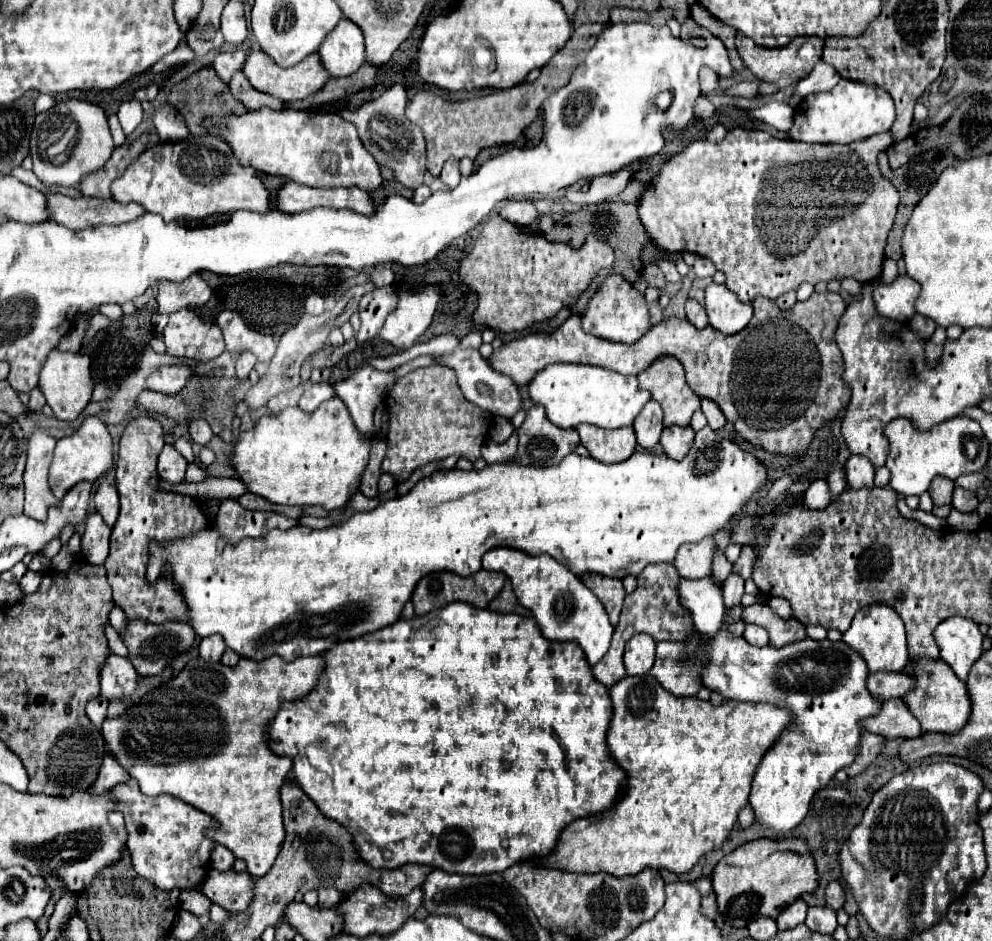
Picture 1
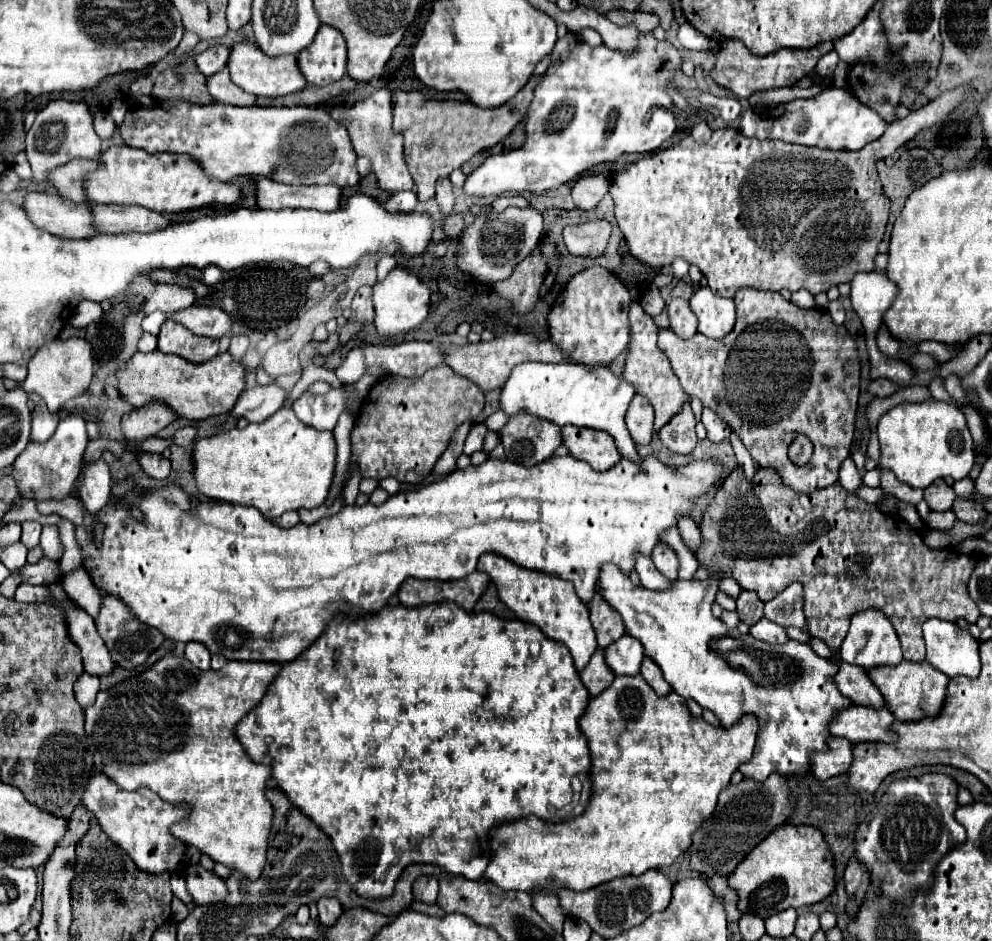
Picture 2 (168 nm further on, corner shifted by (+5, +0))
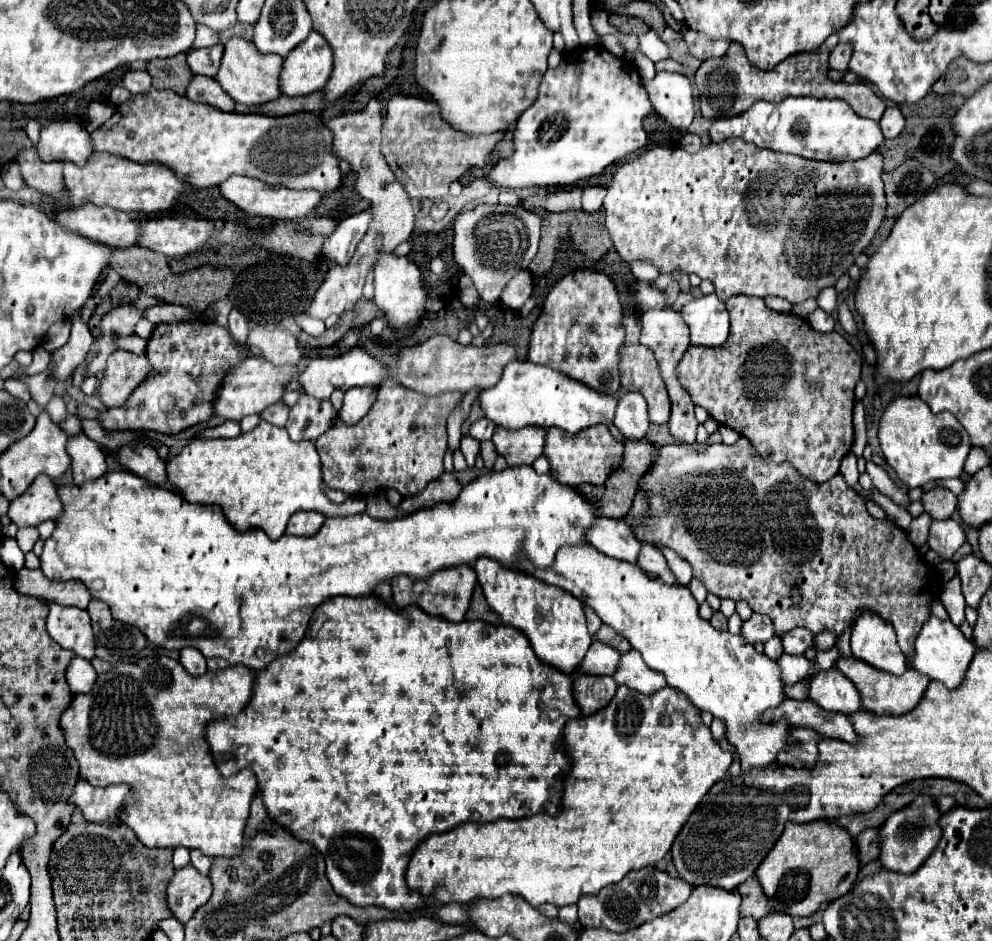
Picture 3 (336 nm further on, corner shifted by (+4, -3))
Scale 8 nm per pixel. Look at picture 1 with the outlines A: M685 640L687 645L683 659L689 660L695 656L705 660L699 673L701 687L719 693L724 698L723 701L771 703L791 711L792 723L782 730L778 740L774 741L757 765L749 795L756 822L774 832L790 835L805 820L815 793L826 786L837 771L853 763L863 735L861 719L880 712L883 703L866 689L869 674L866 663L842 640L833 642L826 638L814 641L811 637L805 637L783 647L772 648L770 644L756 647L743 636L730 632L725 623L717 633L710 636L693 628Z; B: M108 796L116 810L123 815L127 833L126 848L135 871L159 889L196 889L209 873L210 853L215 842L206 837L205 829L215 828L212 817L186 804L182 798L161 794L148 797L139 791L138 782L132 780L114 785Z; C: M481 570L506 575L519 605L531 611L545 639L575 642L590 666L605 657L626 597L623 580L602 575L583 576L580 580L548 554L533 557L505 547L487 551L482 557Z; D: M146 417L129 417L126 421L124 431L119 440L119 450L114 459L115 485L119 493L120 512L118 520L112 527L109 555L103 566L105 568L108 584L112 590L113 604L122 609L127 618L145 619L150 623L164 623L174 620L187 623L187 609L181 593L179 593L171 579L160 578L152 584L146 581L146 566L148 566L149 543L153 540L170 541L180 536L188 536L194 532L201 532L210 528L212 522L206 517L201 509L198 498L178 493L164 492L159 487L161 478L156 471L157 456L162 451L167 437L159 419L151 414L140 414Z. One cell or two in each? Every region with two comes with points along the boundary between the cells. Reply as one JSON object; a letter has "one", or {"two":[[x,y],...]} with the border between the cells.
{"A":"one","B":"one","C":{"two":[[583,580],[582,583],[597,598],[614,628]]},"D":"one"}

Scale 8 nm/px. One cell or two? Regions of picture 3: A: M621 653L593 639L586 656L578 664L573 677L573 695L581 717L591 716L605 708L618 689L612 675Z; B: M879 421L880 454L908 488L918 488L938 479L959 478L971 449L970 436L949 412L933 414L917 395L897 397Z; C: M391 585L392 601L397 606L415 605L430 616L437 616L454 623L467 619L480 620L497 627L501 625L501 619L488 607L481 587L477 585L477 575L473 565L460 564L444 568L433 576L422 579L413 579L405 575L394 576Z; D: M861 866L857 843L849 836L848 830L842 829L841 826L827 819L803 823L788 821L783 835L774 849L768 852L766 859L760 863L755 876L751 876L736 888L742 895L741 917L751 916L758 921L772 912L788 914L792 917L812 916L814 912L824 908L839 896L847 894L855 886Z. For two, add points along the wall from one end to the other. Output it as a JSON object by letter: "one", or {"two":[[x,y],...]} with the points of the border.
{"A":{"two":[[610,677],[605,675],[577,675],[574,678]]},"B":"one","C":{"two":[[477,585],[473,588],[469,605],[464,615],[465,618]]},"D":{"two":[[756,875],[756,879],[765,893],[772,911]]}}

